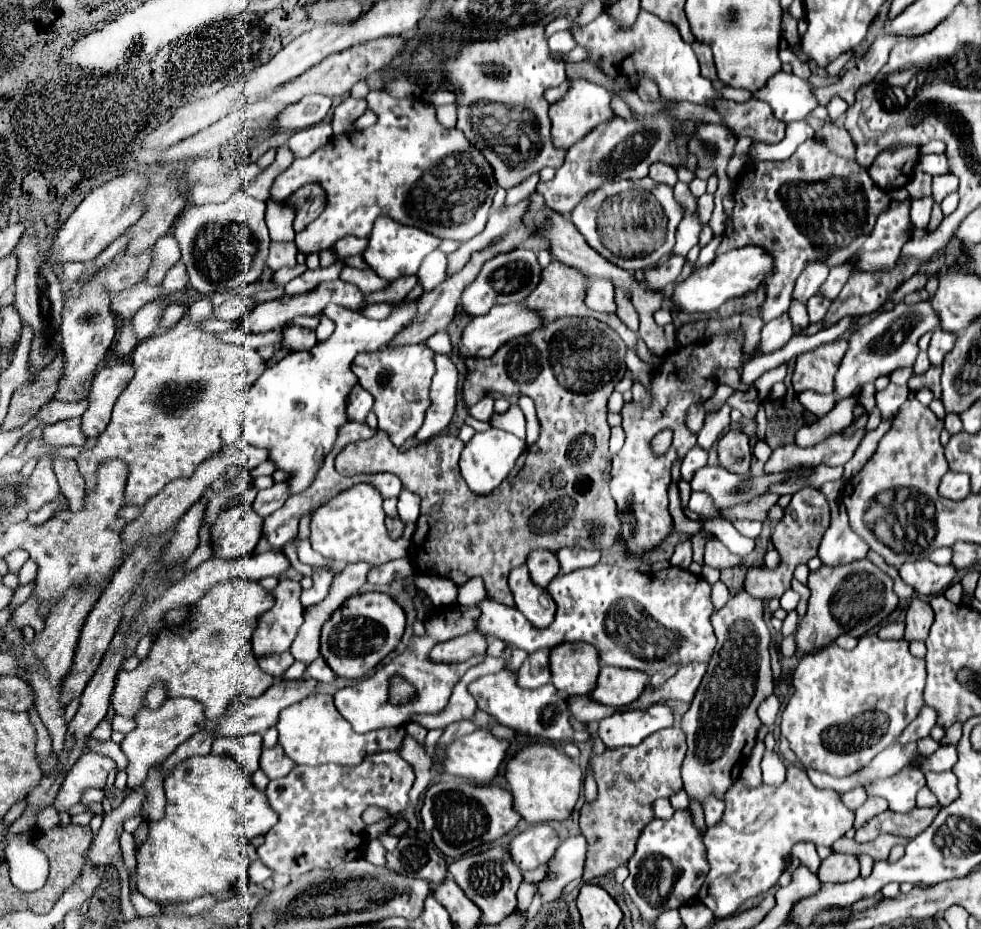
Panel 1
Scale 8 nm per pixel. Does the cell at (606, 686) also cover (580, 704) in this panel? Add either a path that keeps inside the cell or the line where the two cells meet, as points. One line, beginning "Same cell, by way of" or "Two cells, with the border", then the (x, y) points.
Two cells, with the border (590, 694), (592, 700), (598, 701), (600, 704), (608, 705), (610, 708), (619, 708)

